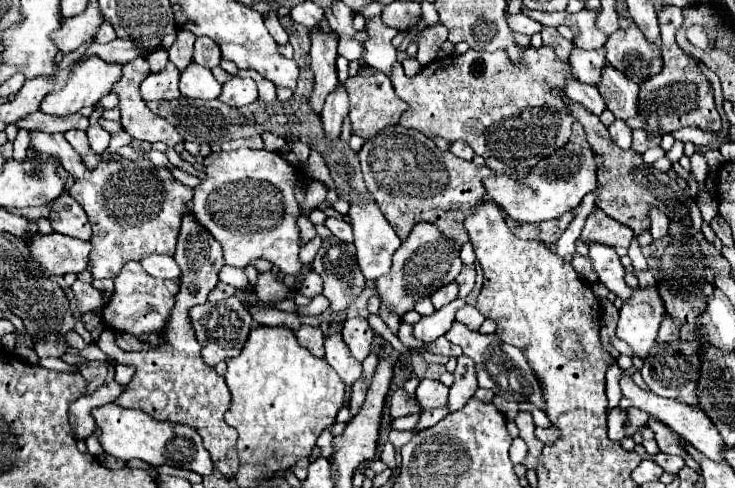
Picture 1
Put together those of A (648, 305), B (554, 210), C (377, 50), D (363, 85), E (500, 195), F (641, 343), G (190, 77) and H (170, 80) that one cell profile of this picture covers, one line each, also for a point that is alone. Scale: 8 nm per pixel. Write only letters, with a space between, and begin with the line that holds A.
A F
B E
C
D
G
H

